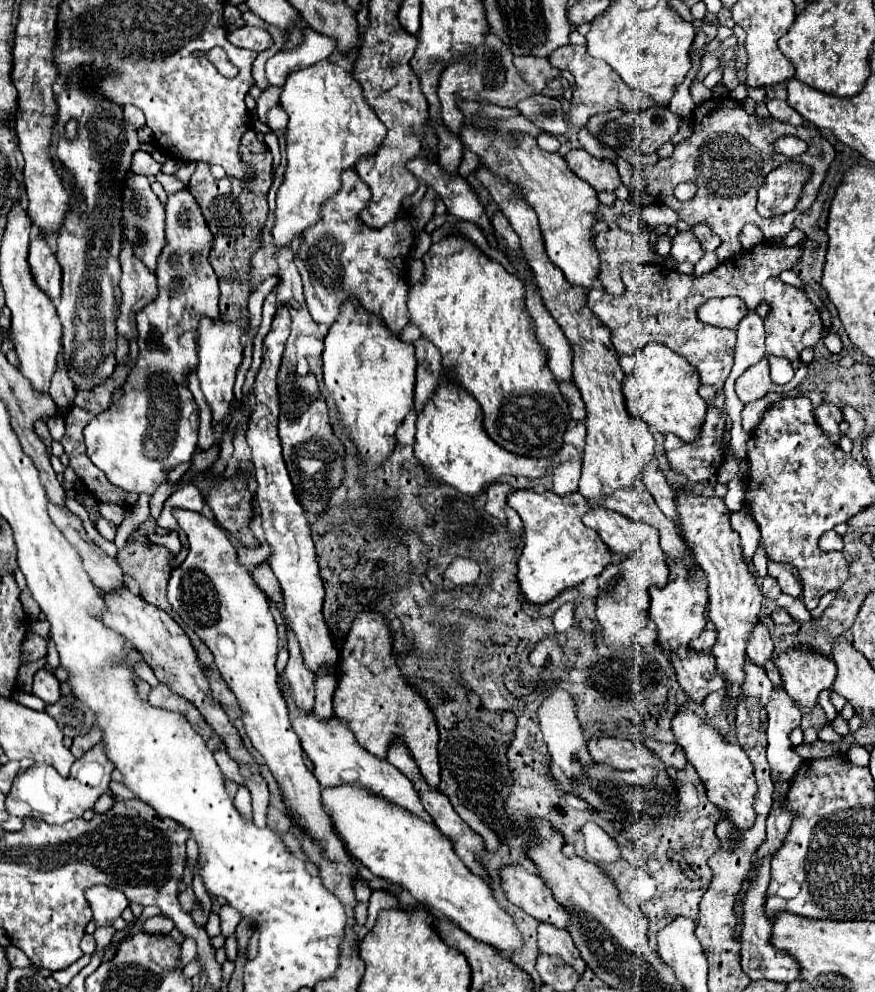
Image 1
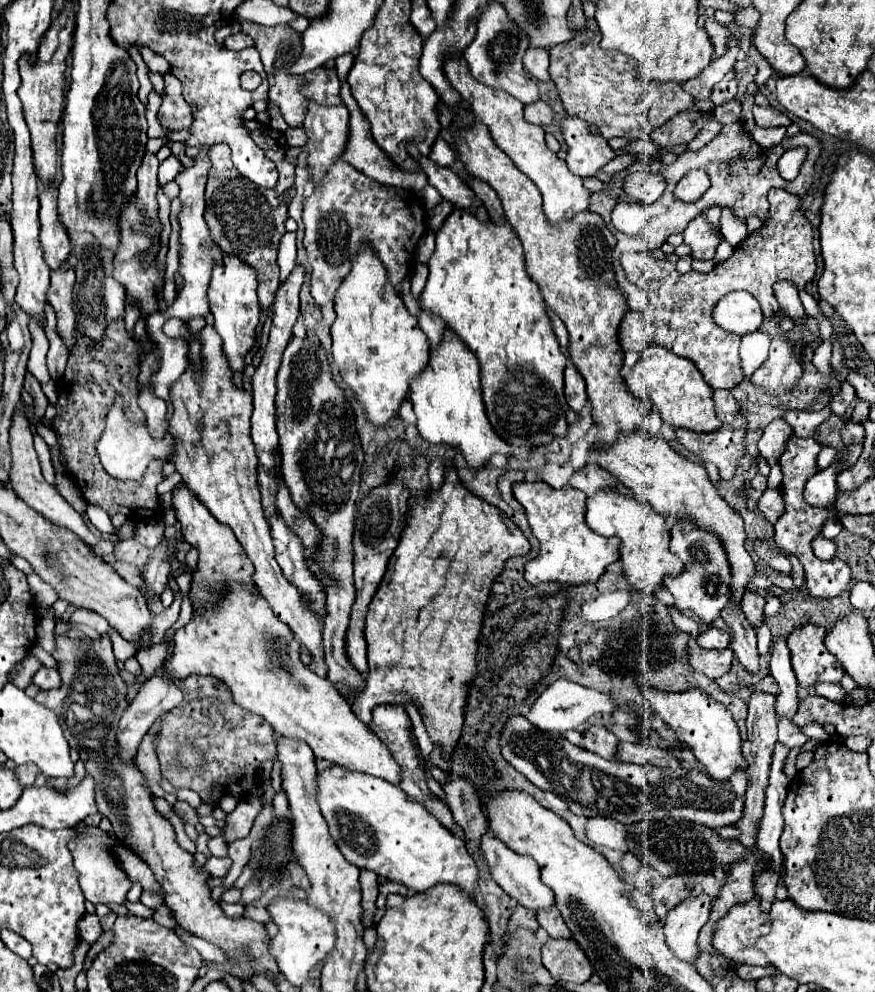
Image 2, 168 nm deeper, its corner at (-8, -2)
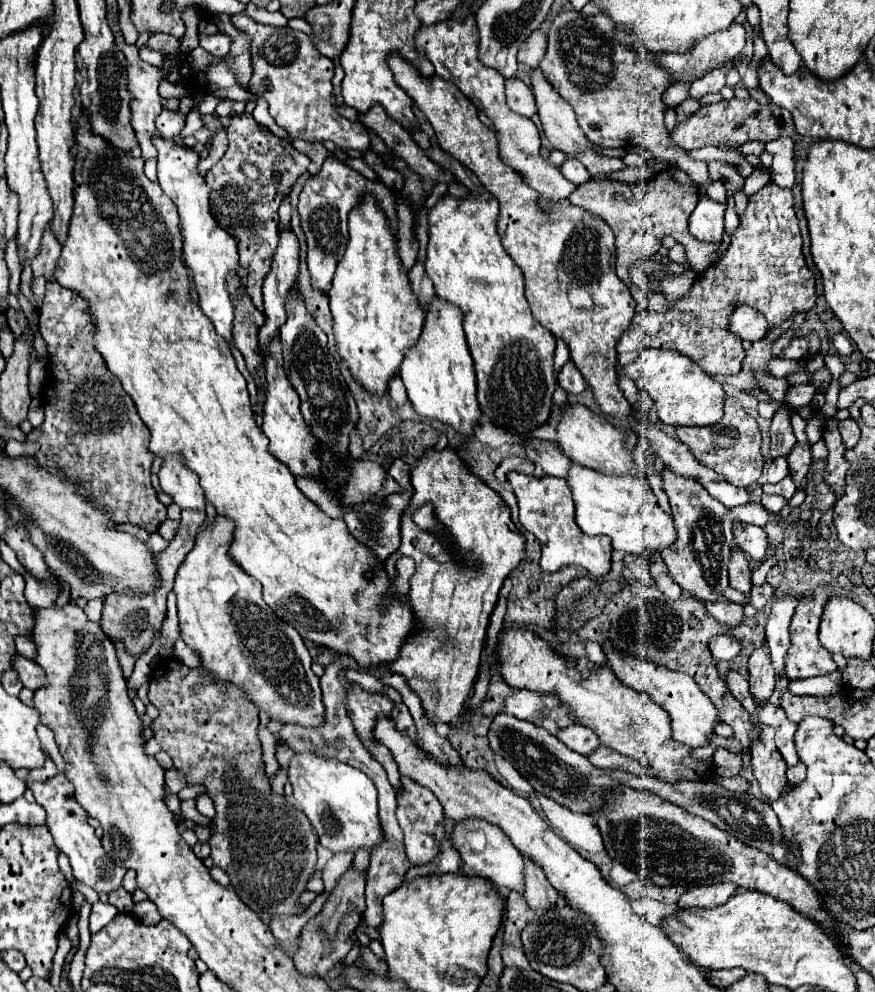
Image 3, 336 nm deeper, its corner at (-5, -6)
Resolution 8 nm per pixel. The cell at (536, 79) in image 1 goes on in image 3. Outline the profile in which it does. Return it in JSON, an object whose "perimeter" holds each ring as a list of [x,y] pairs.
{"perimeter":[[[535,30],[531,34],[531,38],[527,38],[523,42],[523,46],[519,48],[519,56],[517,60],[527,64],[529,68],[537,68],[543,54],[545,54],[545,44],[547,44],[547,34],[543,30]]]}

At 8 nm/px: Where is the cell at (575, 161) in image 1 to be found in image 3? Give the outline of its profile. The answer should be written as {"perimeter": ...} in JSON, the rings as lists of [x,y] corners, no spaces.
{"perimeter":[[[539,68],[531,72],[531,88],[543,134],[549,140],[549,144],[557,150],[563,150],[569,156],[573,156],[577,150],[589,150],[591,142],[583,138],[583,130],[579,130],[573,108],[545,80]]]}

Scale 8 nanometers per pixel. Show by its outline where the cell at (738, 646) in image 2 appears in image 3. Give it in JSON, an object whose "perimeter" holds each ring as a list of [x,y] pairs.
{"perimeter":[[[717,598],[715,602],[705,602],[705,608],[717,618],[717,622],[727,624],[729,628],[735,628],[743,620],[743,608],[735,602],[729,602],[727,598]]]}

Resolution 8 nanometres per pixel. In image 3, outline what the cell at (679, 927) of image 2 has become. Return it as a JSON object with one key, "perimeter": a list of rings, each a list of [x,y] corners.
{"perimeter":[[[721,882],[721,884],[709,884],[709,886],[697,886],[687,890],[681,900],[677,902],[679,908],[689,908],[689,906],[699,906],[699,908],[709,908],[717,906],[721,902],[727,902],[729,896],[733,896],[737,886],[733,882]]]}

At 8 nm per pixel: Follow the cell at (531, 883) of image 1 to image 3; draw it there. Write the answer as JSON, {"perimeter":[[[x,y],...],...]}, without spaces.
{"perimeter":[[[467,818],[455,822],[451,830],[451,844],[461,856],[465,868],[469,868],[473,874],[483,876],[491,880],[495,886],[507,886],[511,890],[517,890],[523,894],[523,858],[521,852],[513,846],[513,842],[499,830],[499,826],[489,824],[479,818]]]}

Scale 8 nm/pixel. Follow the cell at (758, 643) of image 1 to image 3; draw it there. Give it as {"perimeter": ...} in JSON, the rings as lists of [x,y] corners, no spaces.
{"perimeter":[[[737,548],[731,550],[729,584],[731,584],[731,588],[743,592],[745,596],[747,596],[747,590],[751,590],[751,570],[749,570],[745,554],[741,550],[737,550]]]}

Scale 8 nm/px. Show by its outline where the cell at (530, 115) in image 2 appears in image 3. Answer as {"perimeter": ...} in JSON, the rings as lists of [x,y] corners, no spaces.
{"perimeter":[[[517,76],[505,80],[505,94],[507,94],[507,106],[513,112],[517,112],[521,116],[527,116],[527,118],[537,114],[531,88],[525,82],[521,82]]]}

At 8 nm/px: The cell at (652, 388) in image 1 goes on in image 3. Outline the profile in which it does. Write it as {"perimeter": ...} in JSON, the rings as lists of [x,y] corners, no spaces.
{"perimeter":[[[645,348],[639,356],[621,368],[623,374],[635,380],[637,388],[649,394],[657,408],[657,416],[663,424],[671,426],[711,426],[723,418],[723,402],[725,392],[717,380],[699,370],[695,362],[691,362],[683,354]]]}

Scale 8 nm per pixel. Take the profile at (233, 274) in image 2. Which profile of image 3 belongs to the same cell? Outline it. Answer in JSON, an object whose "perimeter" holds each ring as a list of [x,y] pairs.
{"perimeter":[[[151,136],[153,146],[157,148],[157,180],[161,190],[173,200],[179,212],[179,226],[183,232],[183,258],[189,270],[193,272],[193,282],[199,292],[199,306],[205,316],[211,318],[215,330],[227,338],[231,344],[231,326],[233,326],[233,306],[231,296],[225,288],[225,278],[239,268],[237,240],[223,230],[211,216],[209,206],[209,186],[205,176],[199,174],[199,154],[187,150],[173,140],[163,136]]]}

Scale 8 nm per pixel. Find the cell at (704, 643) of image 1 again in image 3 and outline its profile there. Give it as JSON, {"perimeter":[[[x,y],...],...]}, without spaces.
{"perimeter":[[[721,634],[709,642],[709,648],[711,648],[711,654],[715,660],[731,660],[741,652],[741,640]]]}

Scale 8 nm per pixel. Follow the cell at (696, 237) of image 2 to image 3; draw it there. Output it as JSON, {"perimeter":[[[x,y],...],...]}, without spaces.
{"perimeter":[[[701,198],[689,220],[689,232],[703,242],[721,242],[725,204]]]}

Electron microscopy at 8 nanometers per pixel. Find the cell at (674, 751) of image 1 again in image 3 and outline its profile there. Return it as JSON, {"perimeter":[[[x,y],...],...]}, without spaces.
{"perimeter":[[[599,746],[593,754],[587,756],[591,760],[593,766],[597,768],[607,768],[607,770],[627,770],[631,774],[637,774],[637,776],[643,776],[645,774],[645,766],[635,762],[635,758],[623,758],[621,754],[613,752],[611,748],[607,746]]]}

